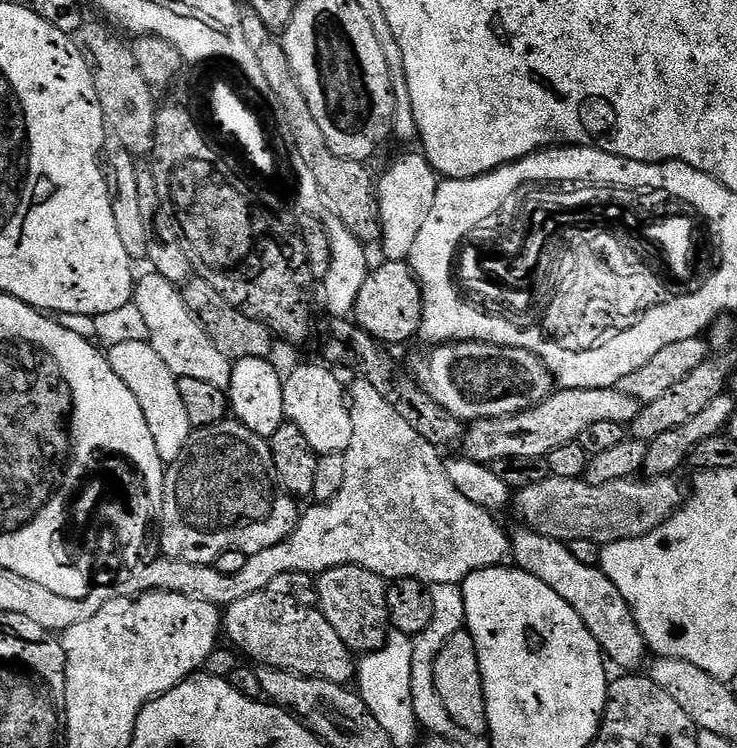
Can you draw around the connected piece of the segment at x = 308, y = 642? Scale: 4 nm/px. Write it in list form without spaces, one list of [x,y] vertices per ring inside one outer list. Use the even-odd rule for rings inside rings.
[[[267,591],[255,592],[227,605],[222,616],[222,628],[233,640],[231,643],[245,657],[248,655],[250,659],[257,660],[252,661],[257,665],[351,685],[357,665],[354,653],[342,642],[342,638],[338,638],[338,634],[334,634],[334,626],[326,622],[319,610],[304,607],[308,606],[292,599],[281,599]]]

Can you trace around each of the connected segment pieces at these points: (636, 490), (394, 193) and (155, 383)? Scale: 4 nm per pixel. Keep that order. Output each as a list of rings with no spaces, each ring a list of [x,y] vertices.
[[[549,475],[546,482],[538,482],[538,486],[519,489],[514,500],[514,508],[520,511],[520,516],[525,520],[531,531],[549,536],[561,542],[574,540],[593,540],[595,544],[613,544],[619,540],[633,540],[648,536],[666,523],[673,514],[680,511],[686,500],[686,492],[675,484],[672,478],[636,478],[606,482],[606,486],[594,486],[587,479],[567,480]]]
[[[423,154],[404,156],[388,168],[388,173],[378,180],[380,198],[380,226],[385,261],[407,261],[414,250],[414,240],[430,214],[436,198],[438,177]]]
[[[148,341],[114,345],[107,349],[106,355],[118,378],[122,378],[134,398],[138,398],[138,406],[142,406],[150,434],[154,434],[154,446],[161,460],[165,465],[175,465],[189,451],[190,441],[194,436],[190,414],[186,412],[182,394],[178,392],[178,378],[172,373],[170,366],[166,366],[162,358],[158,358],[158,350],[154,350]]]

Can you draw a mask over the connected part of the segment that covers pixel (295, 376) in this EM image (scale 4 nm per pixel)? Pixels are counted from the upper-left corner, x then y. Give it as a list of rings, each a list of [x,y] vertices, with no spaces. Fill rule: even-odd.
[[[304,364],[287,373],[283,381],[284,415],[306,434],[306,442],[310,442],[315,452],[320,456],[334,456],[343,454],[350,446],[350,438],[354,438],[352,409],[346,399],[345,385],[344,388],[340,385],[331,367],[320,364]]]

